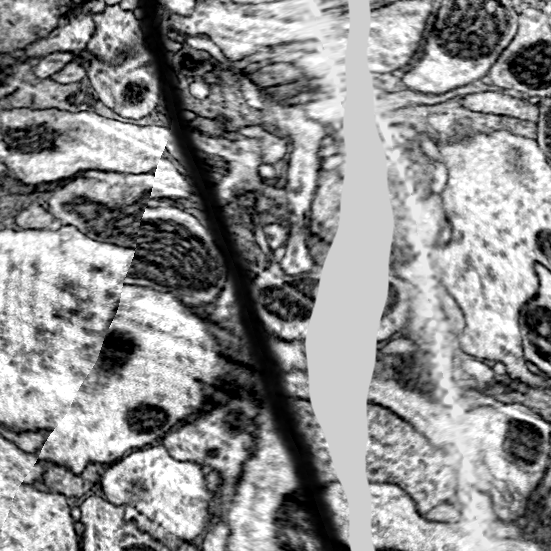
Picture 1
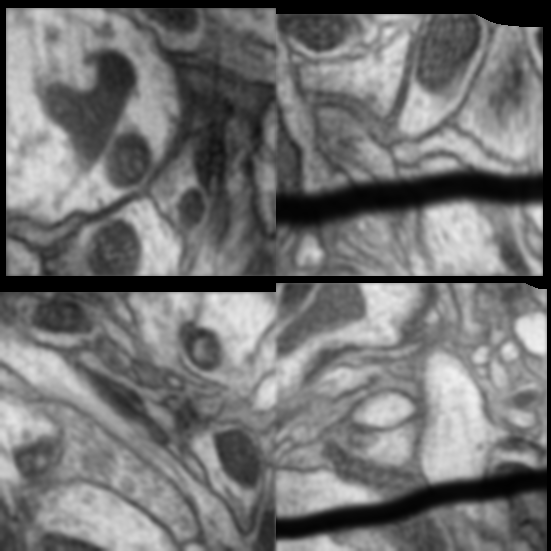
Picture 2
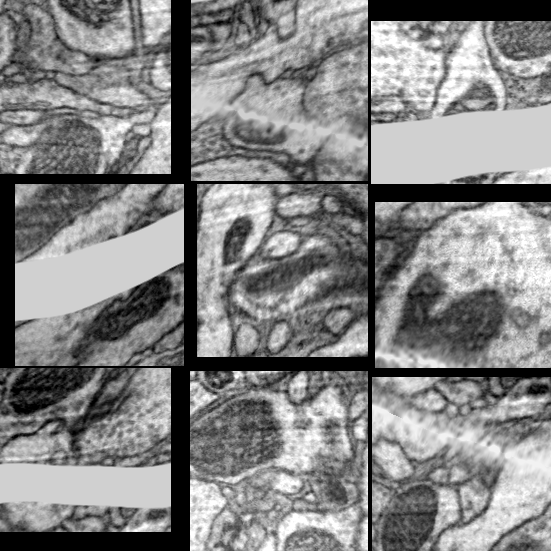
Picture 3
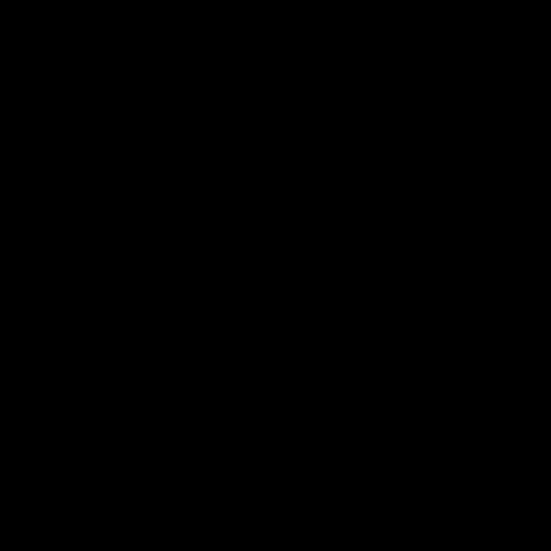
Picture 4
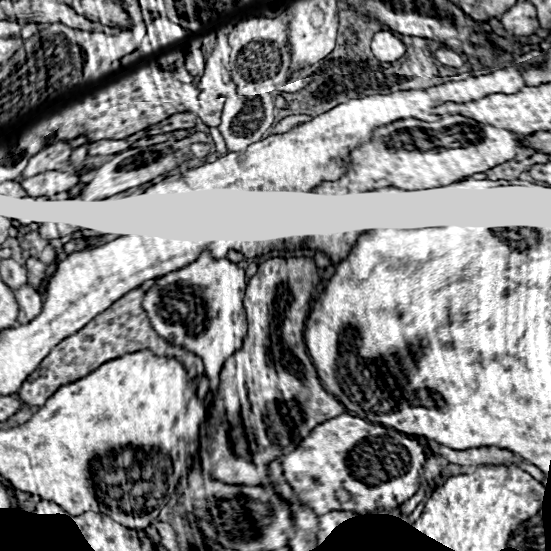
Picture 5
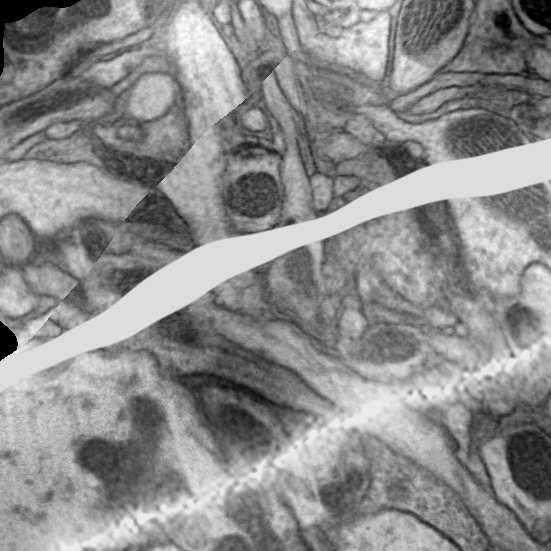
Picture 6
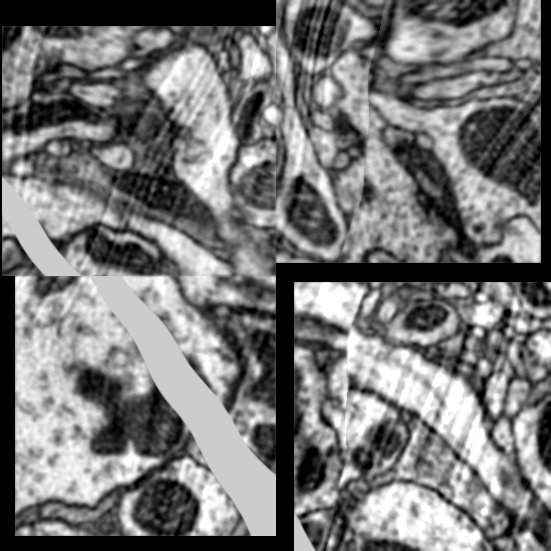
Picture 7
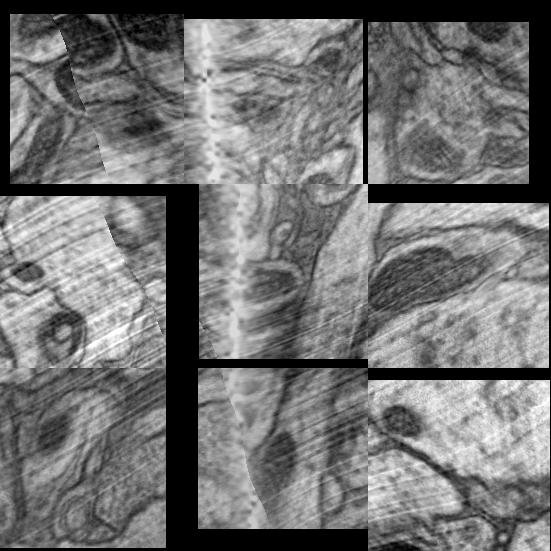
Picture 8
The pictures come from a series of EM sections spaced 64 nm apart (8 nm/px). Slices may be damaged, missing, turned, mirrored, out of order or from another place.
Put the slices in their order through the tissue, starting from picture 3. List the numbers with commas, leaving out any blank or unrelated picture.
3, 5, 7, 6, 2, 1, 8

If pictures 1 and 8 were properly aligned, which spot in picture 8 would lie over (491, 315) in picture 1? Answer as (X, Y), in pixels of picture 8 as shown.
(107, 323)

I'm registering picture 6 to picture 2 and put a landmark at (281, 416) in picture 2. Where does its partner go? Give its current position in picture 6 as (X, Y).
(36, 108)

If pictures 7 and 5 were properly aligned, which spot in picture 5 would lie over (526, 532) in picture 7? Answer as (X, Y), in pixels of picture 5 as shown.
(1, 394)

